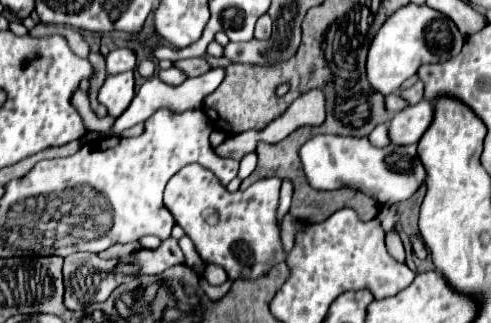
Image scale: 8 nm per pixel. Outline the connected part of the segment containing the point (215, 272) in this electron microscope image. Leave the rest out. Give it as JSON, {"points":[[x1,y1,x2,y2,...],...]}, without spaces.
{"points":[[211,264,211,266,205,266,203,278,205,278,211,286,219,286,219,284,223,284,223,282,227,280,227,274,223,274,223,270,221,270,219,266]]}

